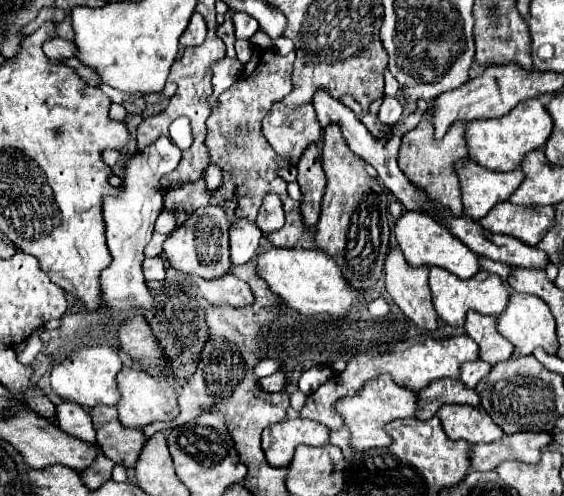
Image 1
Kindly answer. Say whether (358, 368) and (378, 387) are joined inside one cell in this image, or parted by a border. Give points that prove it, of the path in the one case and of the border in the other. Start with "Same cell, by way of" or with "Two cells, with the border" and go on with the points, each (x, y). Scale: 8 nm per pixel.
Two cells, with the border (347, 396), (355, 395), (355, 392), (361, 386), (364, 386), (369, 380), (381, 374), (390, 375), (391, 380), (396, 385), (406, 389)

